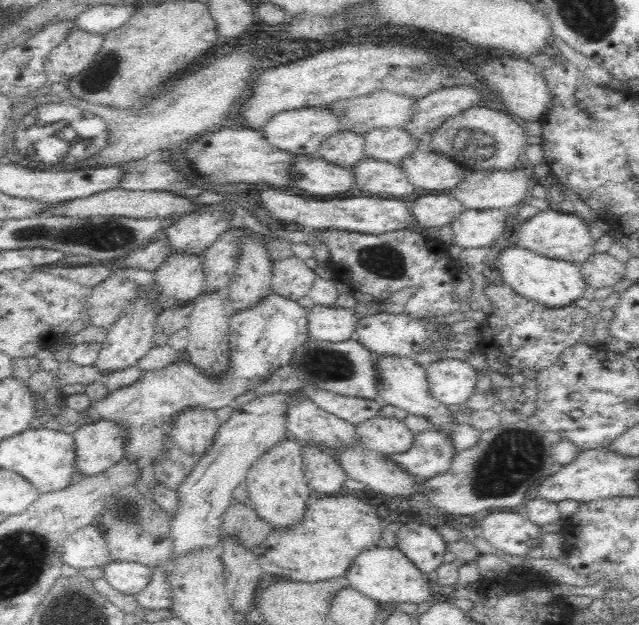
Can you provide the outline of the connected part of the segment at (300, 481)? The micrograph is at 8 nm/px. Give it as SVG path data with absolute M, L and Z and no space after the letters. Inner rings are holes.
M286 436L279 443L273 444L252 466L244 480L248 501L257 516L268 521L272 530L288 530L294 524L300 524L306 500L310 498L308 483L304 478L302 444L292 436Z

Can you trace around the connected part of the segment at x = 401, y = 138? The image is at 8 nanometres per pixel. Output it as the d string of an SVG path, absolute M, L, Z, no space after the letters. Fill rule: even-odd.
M404 127L375 128L362 135L364 156L392 165L401 165L408 154L421 148L421 142L414 139Z

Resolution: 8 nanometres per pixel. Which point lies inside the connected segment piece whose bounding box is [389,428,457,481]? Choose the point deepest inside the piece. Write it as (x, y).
(430, 455)

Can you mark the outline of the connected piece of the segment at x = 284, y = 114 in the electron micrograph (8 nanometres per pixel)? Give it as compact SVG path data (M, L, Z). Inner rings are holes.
M326 107L300 108L292 111L282 111L265 122L261 129L264 139L276 148L282 148L293 155L316 155L318 146L328 138L344 130L338 117Z

